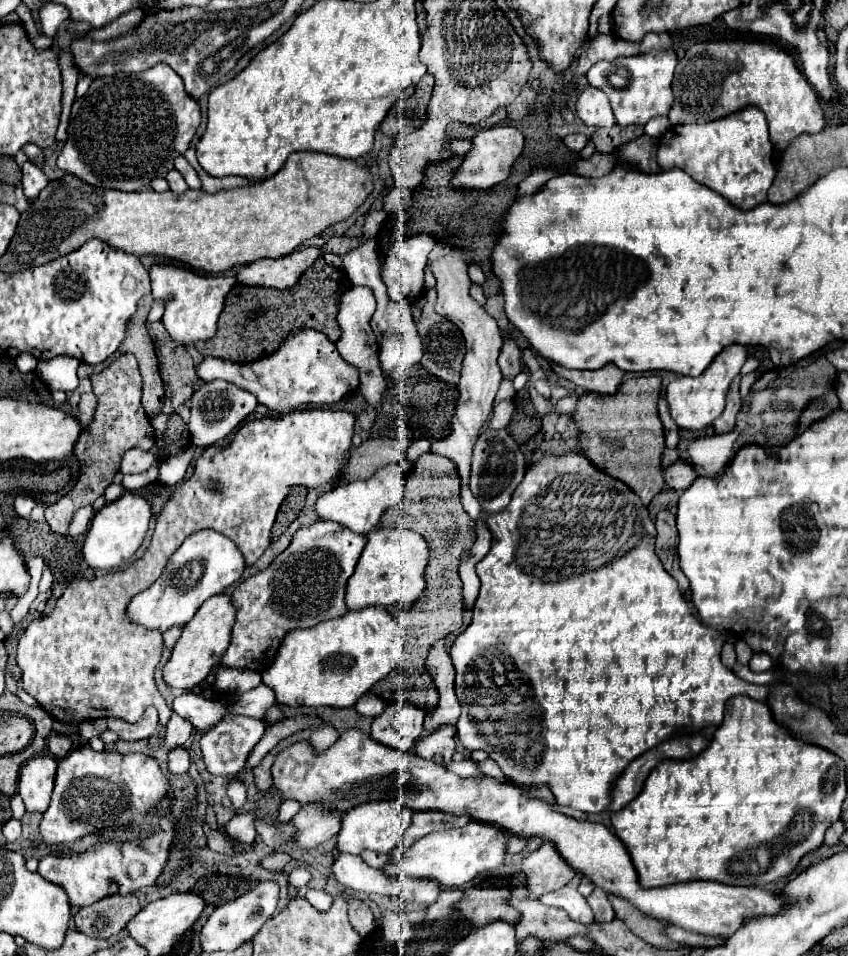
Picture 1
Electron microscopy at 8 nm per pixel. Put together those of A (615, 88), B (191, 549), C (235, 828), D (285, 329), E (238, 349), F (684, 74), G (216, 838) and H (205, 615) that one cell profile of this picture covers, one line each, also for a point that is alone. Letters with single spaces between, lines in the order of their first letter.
A
B
C
D E
F
G
H

